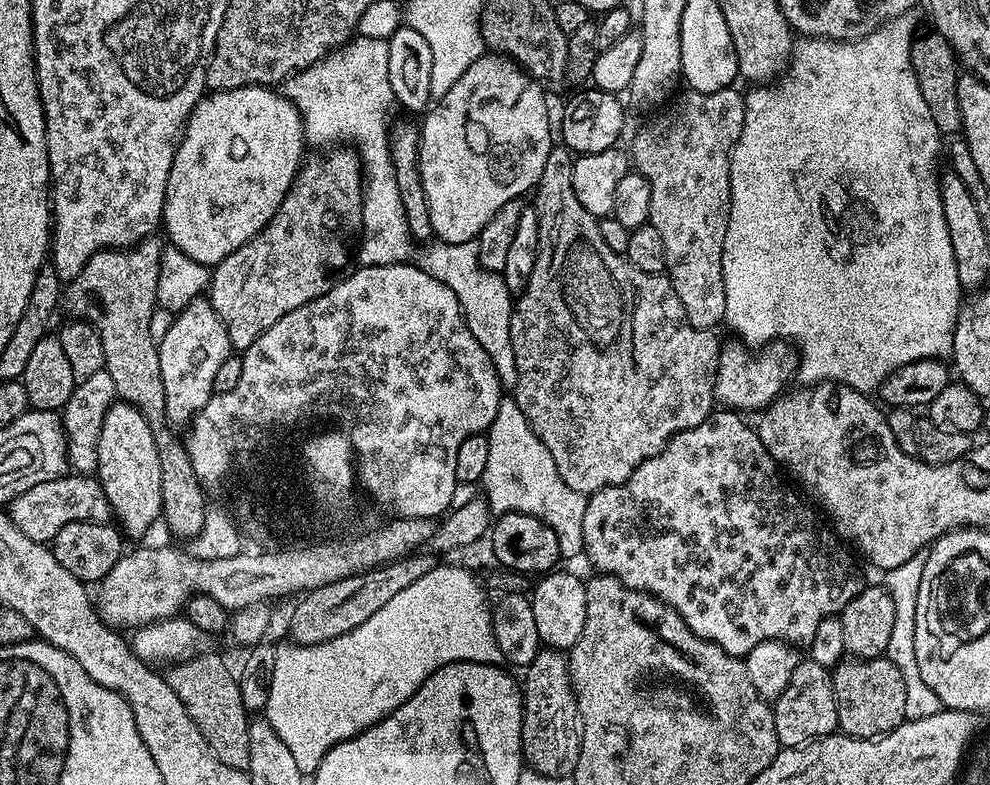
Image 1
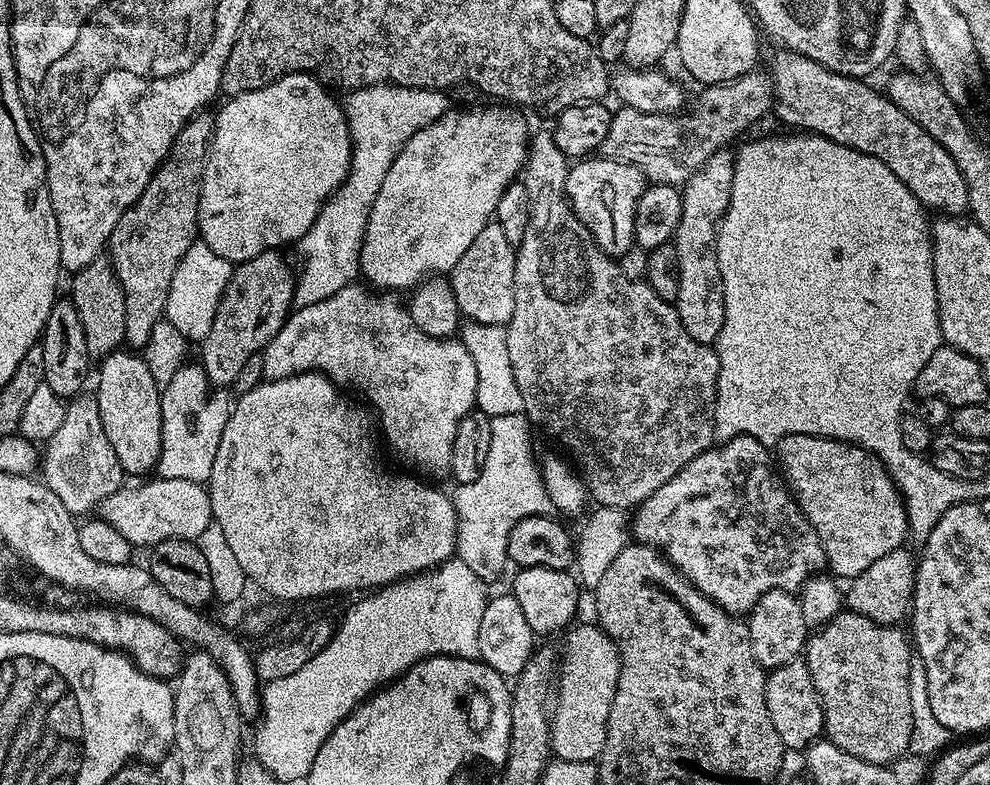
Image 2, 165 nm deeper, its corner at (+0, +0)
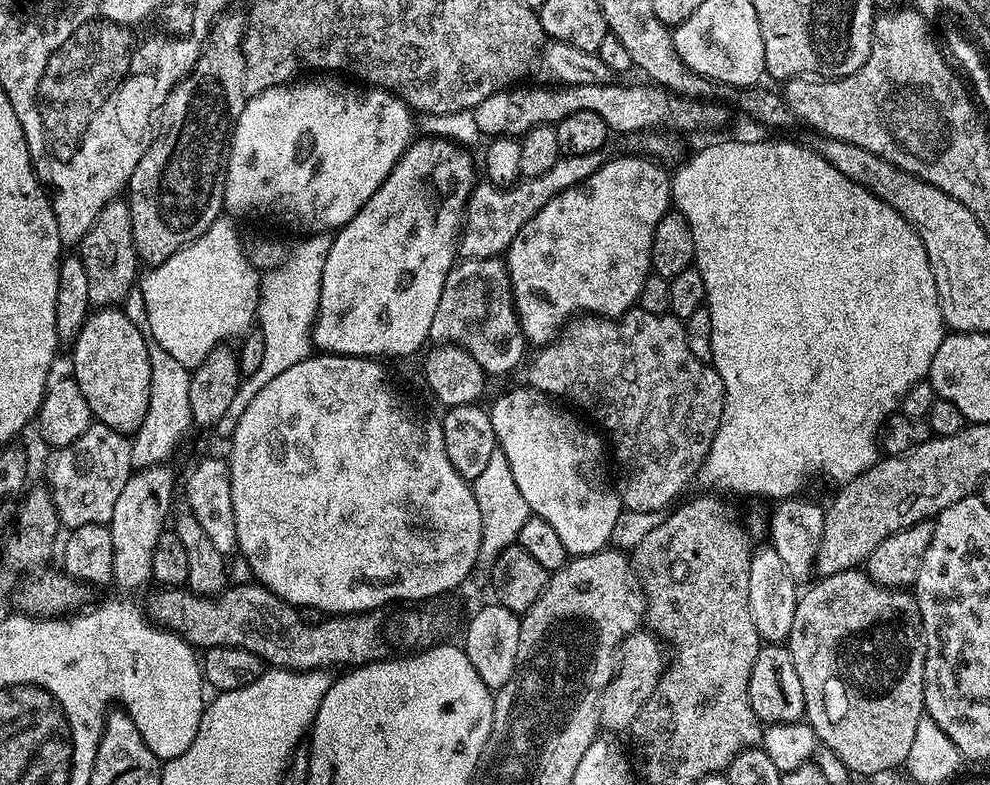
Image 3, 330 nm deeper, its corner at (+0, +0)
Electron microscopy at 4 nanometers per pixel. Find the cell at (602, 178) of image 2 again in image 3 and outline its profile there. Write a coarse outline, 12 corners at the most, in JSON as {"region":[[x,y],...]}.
{"region":[[605,159],[510,242],[529,345],[637,307],[672,182]]}

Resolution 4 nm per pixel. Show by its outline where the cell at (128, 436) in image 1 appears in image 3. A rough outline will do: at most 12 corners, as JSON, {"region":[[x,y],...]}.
{"region":[[93,311],[71,379],[93,417],[136,433],[151,380],[142,328]]}

